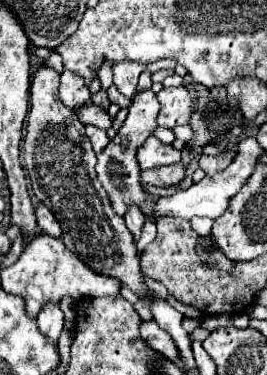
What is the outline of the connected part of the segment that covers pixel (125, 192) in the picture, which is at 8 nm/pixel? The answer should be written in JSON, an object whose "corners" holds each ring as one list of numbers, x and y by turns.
{"corners":[[143,91,137,93,133,97,133,105,129,107,129,115,123,123,123,127,119,129,119,133,115,135,115,139,105,147,105,151,97,157,97,173,99,173,99,181,105,187,107,195,111,197,113,209,119,215,125,215,125,211,129,209,129,205,141,205,147,197,147,193,141,189,139,183,139,165,137,165,137,149,139,143,143,143,143,139,147,139,149,135,153,135,153,131,157,129,157,113,159,113,159,101,157,95,153,91]]}

